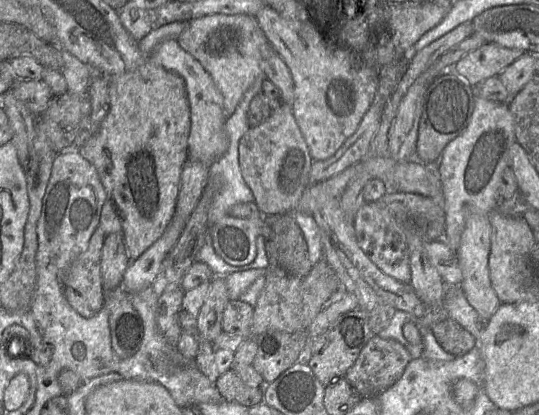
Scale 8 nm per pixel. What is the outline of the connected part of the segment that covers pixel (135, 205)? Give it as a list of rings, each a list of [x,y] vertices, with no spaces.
[[[149,57],[134,70],[113,75],[108,78],[109,110],[101,122],[98,130],[89,135],[78,149],[81,156],[87,159],[97,170],[101,182],[106,190],[107,196],[112,200],[114,207],[121,219],[124,241],[128,256],[131,260],[138,258],[156,240],[158,240],[173,218],[178,199],[181,173],[185,162],[188,160],[188,135],[191,126],[190,108],[185,88],[185,81],[174,72],[165,70]]]

